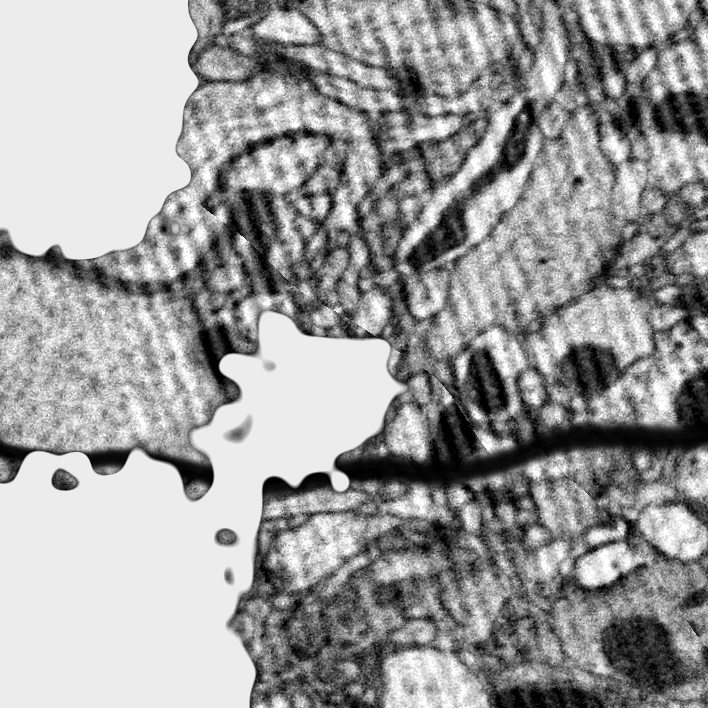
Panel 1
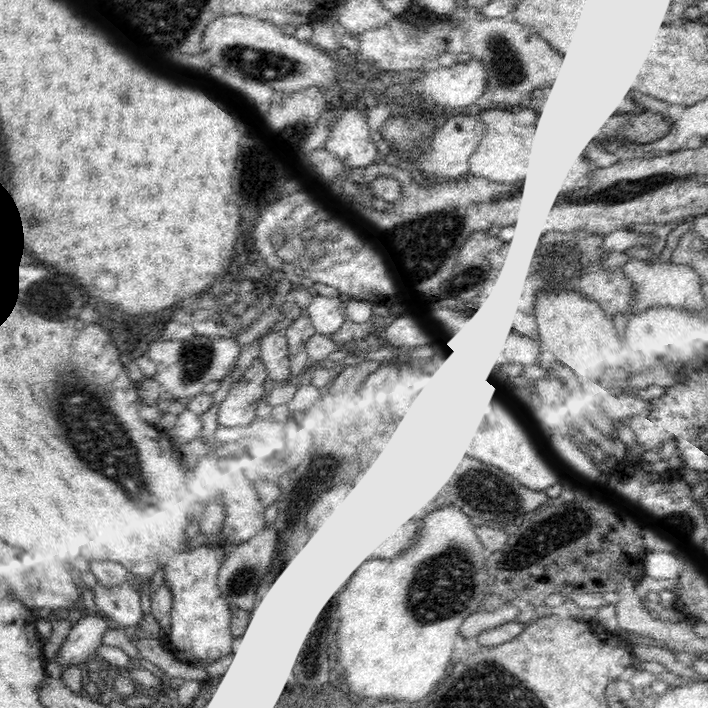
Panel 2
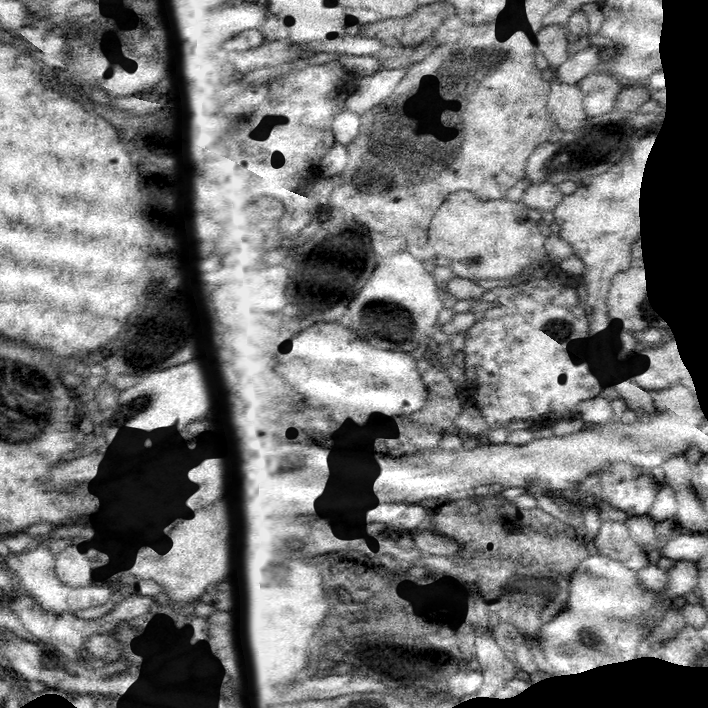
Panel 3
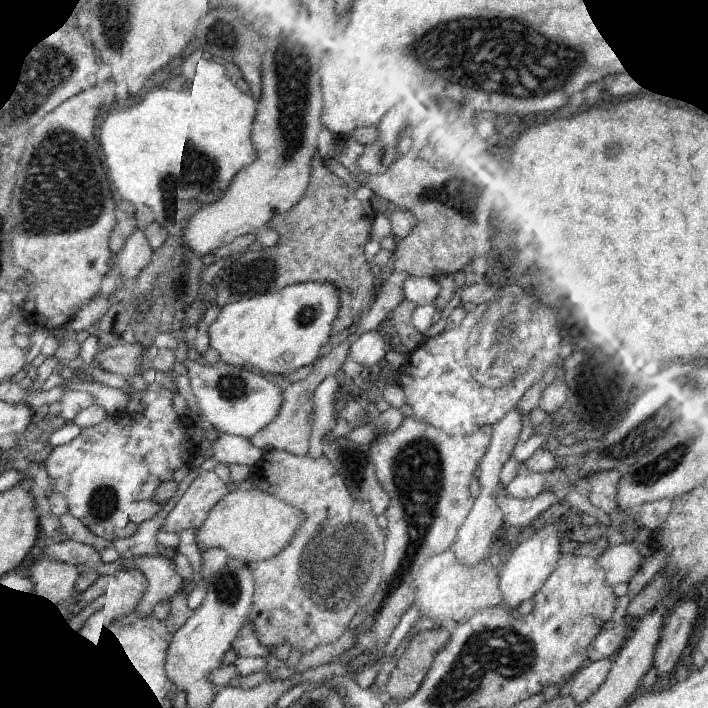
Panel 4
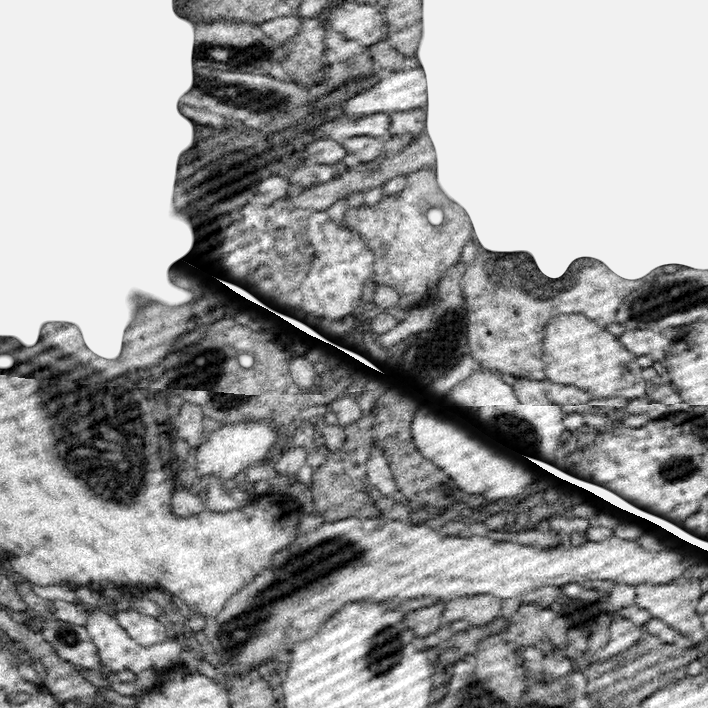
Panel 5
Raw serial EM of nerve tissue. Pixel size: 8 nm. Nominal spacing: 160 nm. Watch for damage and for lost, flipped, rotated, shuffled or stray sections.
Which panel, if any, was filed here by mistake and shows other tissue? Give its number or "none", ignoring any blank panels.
none

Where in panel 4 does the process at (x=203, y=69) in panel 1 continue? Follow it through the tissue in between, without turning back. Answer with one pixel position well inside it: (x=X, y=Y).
(x=619, y=563)

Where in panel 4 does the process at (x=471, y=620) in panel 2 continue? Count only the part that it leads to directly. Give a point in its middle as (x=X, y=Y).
(x=133, y=256)

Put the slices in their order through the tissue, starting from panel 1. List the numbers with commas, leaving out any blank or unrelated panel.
1, 3, 5, 4, 2

